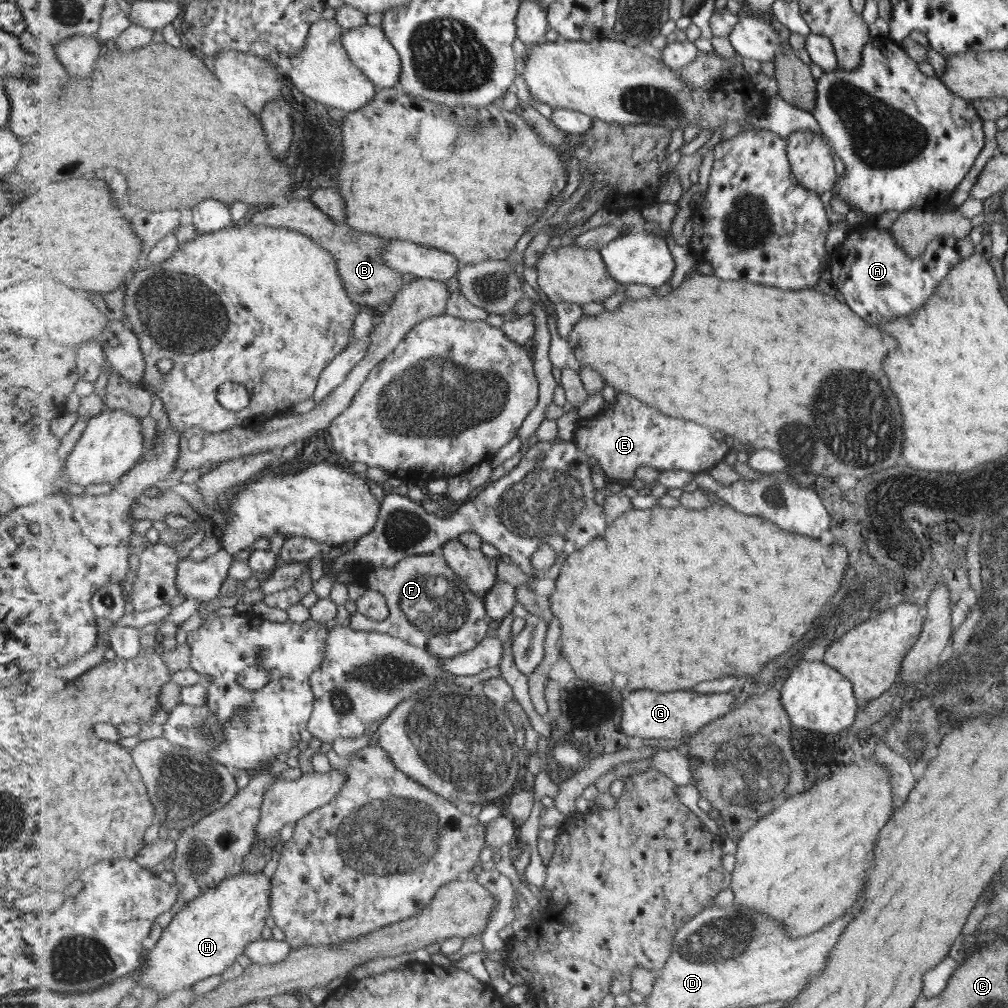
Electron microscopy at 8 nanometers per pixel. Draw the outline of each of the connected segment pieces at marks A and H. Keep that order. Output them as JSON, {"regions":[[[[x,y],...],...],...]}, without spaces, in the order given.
{"regions":[[[[876,226],[864,234],[852,230],[844,244],[832,252],[828,274],[837,276],[833,280],[839,280],[838,294],[859,316],[872,325],[890,323],[921,308],[946,279],[950,269],[959,263],[955,239],[937,235],[927,242],[925,250],[907,258],[907,254],[895,246],[889,228]]],[[[243,870],[237,875],[231,875],[214,889],[199,896],[197,900],[192,900],[179,915],[171,921],[171,924],[162,930],[160,939],[155,946],[146,952],[144,957],[145,965],[140,970],[141,980],[139,988],[149,987],[159,991],[163,996],[177,992],[182,988],[189,988],[199,980],[205,980],[209,976],[221,975],[229,970],[229,966],[238,960],[241,954],[246,952],[246,948],[255,941],[261,939],[261,934],[265,930],[265,923],[272,915],[271,896],[273,894],[273,883],[271,877],[265,876],[265,872],[247,873]]]]}

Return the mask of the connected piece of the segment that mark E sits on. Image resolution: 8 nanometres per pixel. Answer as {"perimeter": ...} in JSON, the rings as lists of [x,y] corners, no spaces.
{"perimeter":[[[617,393],[614,403],[591,418],[582,418],[578,423],[573,441],[583,452],[597,460],[606,481],[611,482],[631,481],[641,466],[660,471],[707,472],[730,452],[725,441],[713,438],[712,430],[706,425],[668,416],[627,393]]]}

